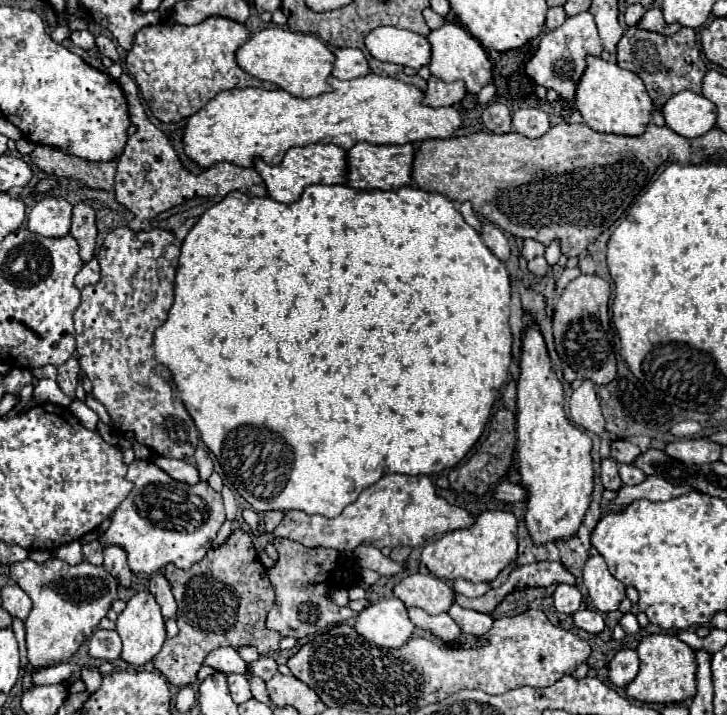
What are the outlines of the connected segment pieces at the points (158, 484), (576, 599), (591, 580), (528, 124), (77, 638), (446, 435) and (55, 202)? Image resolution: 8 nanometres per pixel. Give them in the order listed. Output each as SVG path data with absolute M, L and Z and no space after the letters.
M135 460L125 478L135 486L115 510L109 528L99 536L101 546L121 546L127 552L127 562L133 574L153 574L167 564L189 570L203 558L197 556L199 550L215 540L225 522L221 494L207 482L195 486L175 482L149 460Z
M559 584L555 594L553 594L553 600L555 600L555 608L563 614L575 614L581 606L581 592L575 588L575 586L569 586L569 584Z
M595 554L587 560L583 568L583 584L593 606L599 612L613 612L619 608L619 602L625 598L625 586L611 576L605 560Z
M527 108L527 110L517 110L513 114L513 130L527 136L527 138L539 138L551 128L549 118L543 110L539 108Z
M55 556L43 564L23 560L9 566L9 576L33 602L25 620L25 640L27 660L35 670L71 658L97 630L99 620L107 616L107 610L117 596L117 580L103 566L93 566L89 562L71 566Z
M311 184L305 188L305 192L301 194L301 198L293 204L281 204L275 202L273 198L255 198L255 196L247 196L243 192L229 192L219 204L211 206L199 220L197 224L191 228L191 232L185 236L183 244L181 244L181 256L179 256L179 266L177 266L177 276L175 276L175 300L173 306L169 310L169 318L167 322L155 330L155 358L167 366L173 374L173 384L177 388L177 392L181 394L181 402L185 404L187 412L191 414L201 440L205 442L205 446L215 454L215 458L219 460L227 482L253 506L253 510L257 512L267 512L267 510L303 510L307 514L321 514L325 518L335 518L337 514L341 514L341 510L345 506L349 506L351 502L357 500L357 496L369 488L371 484L375 484L381 476L391 474L391 472L399 472L399 474L437 474L441 470L453 468L469 450L471 446L477 442L477 438L481 436L491 408L501 392L501 386L505 384L507 376L509 376L509 362L511 362L511 330L509 330L509 300L511 300L511 286L509 286L509 274L505 264L491 254L491 250L483 244L483 240L479 238L479 234L463 220L461 212L455 208L455 204L443 196L443 194L433 194L433 192L425 192L413 186L405 186L397 192L383 192L383 190L355 190L351 186L345 184Z
M45 196L27 216L27 228L45 238L61 238L69 234L71 204L65 198Z

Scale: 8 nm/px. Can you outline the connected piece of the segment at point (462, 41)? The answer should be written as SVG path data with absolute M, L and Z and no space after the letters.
M447 22L445 26L433 30L427 36L429 44L431 44L431 62L429 62L429 70L435 78L441 78L443 82L455 82L455 80L463 80L467 94L479 94L479 90L485 84L493 82L493 72L491 72L491 62L481 46L481 42L477 42L463 26Z

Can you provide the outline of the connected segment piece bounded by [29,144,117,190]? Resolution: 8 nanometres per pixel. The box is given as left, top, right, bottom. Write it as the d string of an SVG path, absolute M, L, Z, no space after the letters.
M41 144L35 148L35 152L29 154L29 158L37 168L41 168L49 176L75 178L91 188L101 188L101 190L115 188L117 160L89 162L89 160L77 158L73 154L67 154L59 148L41 146Z

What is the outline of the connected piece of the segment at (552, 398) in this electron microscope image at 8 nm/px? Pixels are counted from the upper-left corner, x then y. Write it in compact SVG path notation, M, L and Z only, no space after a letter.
M529 328L523 336L523 360L521 374L517 380L516 398L516 454L517 468L521 474L519 484L527 490L527 512L525 526L535 546L545 546L553 540L565 540L577 534L583 516L589 508L593 494L593 462L591 462L591 438L573 426L565 418L563 410L563 386L551 370L551 360L539 328Z

